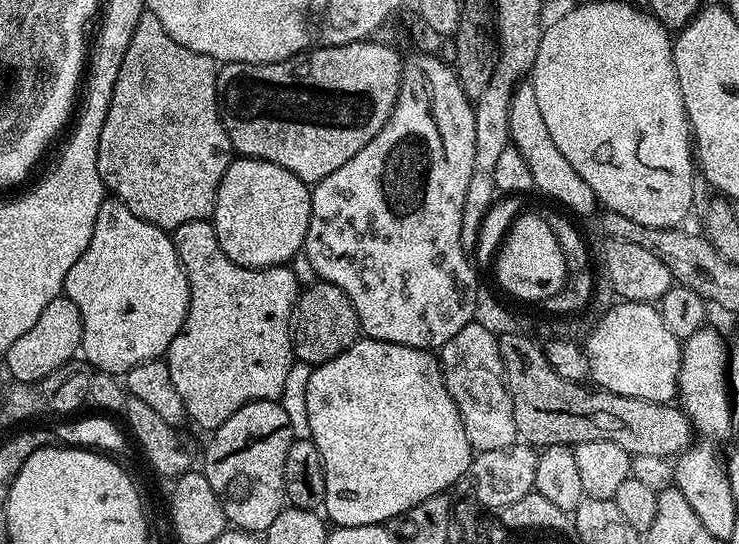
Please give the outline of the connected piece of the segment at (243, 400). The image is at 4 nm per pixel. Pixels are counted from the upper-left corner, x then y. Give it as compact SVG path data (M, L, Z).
M208 220L182 222L182 226L178 226L171 233L171 238L173 246L176 247L180 264L183 266L184 273L188 279L188 313L184 319L183 326L180 328L180 333L174 338L174 342L170 342L166 353L166 363L170 370L170 378L174 382L174 390L178 390L178 398L182 398L182 406L187 419L189 421L193 420L200 428L215 430L222 426L222 422L226 422L226 418L230 418L230 414L234 414L239 408L246 406L250 402L258 402L259 400L279 401L283 392L283 383L286 381L286 374L290 373L290 368L294 361L290 325L296 310L298 285L291 267L247 268L241 264L235 264L230 258L226 258L226 254L216 237L216 228Z

